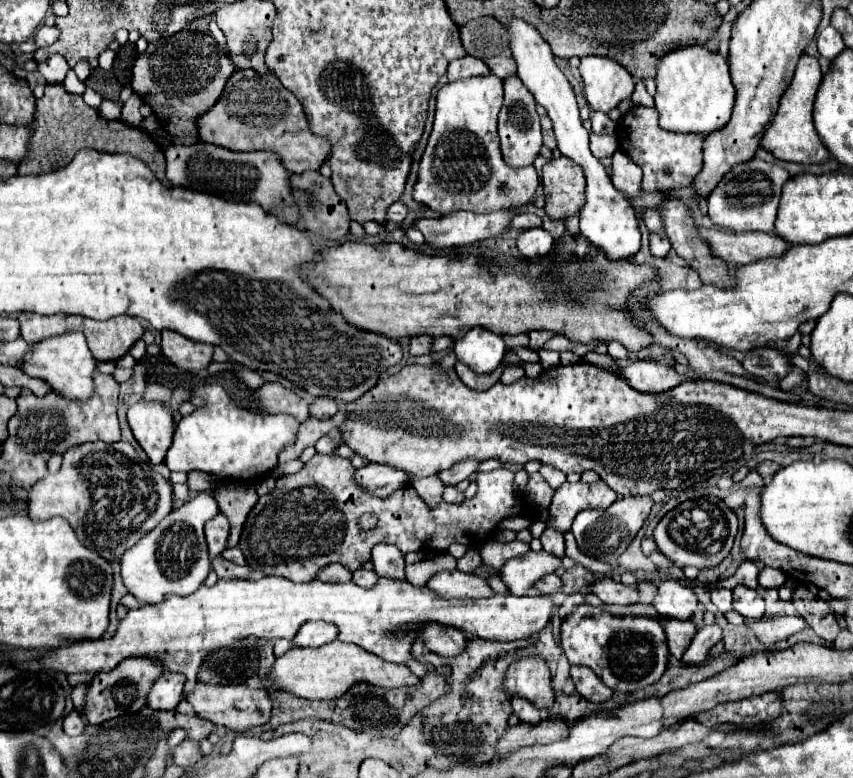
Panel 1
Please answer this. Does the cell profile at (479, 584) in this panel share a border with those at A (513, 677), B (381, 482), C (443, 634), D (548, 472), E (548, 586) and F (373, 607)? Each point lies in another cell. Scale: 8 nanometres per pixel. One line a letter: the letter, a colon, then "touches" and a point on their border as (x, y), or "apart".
A: apart
B: apart
C: apart
D: apart
E: apart
F: touches (456, 598)

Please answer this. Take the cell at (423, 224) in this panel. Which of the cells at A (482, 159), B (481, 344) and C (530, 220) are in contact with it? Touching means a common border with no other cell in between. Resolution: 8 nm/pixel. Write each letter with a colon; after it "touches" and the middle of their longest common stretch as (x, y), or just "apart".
A: touches (481, 212)
B: apart
C: touches (514, 217)

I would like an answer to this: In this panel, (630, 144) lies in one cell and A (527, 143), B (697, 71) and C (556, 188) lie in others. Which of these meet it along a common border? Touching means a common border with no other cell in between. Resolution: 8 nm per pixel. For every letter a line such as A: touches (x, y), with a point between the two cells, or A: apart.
A: apart
B: touches (672, 131)
C: apart

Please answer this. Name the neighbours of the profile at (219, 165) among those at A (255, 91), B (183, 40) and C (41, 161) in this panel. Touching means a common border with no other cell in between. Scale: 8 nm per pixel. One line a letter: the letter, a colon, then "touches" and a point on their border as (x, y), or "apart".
A: touches (250, 151)
B: touches (186, 144)
C: touches (165, 168)

